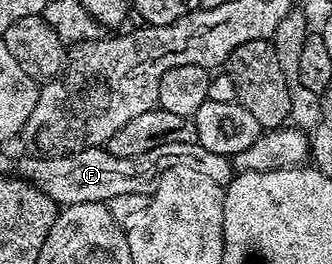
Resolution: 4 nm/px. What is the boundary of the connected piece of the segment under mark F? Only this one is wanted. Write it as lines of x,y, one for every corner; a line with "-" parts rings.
192,142
160,144
160,148
152,148
152,152
144,152
144,156
135,158
112,156
105,148
87,148
59,158
29,157
19,164
17,173
26,181
33,182
62,208
89,202
109,203
110,198
122,198
125,194
149,195
168,171
179,168
193,170
195,174
219,184
229,183
236,174
234,163
227,155
208,152
201,144

